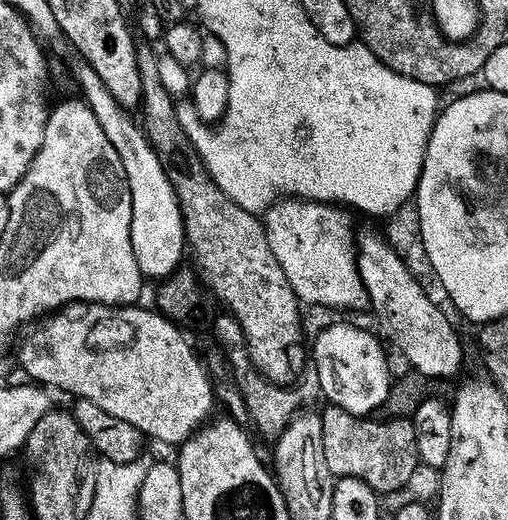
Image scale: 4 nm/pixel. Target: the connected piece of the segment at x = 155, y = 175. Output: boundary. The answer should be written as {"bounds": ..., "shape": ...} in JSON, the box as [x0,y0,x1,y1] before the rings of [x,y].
{"bounds":[69,58,187,278],"shape":[[[73,58],[69,68],[73,71],[78,86],[85,91],[85,103],[95,114],[99,126],[103,126],[107,142],[115,146],[121,169],[125,171],[125,181],[131,190],[131,250],[142,277],[168,278],[171,273],[177,271],[182,263],[181,255],[184,257],[187,252],[185,227],[181,222],[181,205],[177,202],[177,193],[170,173],[165,173],[166,165],[149,145],[149,139],[141,131],[140,123],[134,119],[129,120],[130,113],[121,108],[115,98],[111,98],[99,74],[91,70],[89,63],[80,58]]]}

